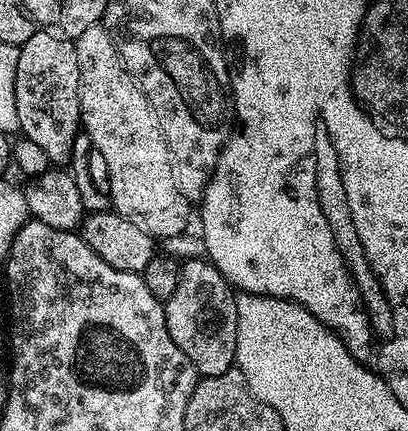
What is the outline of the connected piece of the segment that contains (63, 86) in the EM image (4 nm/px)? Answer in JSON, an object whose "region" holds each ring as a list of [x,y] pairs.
{"region":[[[36,31],[28,43],[18,50],[16,63],[16,115],[21,136],[32,139],[32,143],[44,150],[51,166],[62,167],[69,162],[70,152],[74,150],[74,140],[80,136],[82,108],[78,98],[80,67],[76,63],[76,51],[73,40],[67,39],[54,31]]]}

